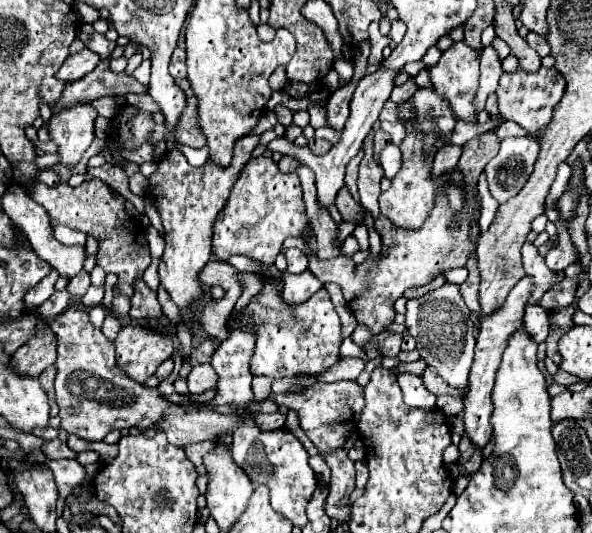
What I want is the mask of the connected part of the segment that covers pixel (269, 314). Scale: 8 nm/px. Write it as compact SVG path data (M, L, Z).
M266 285L260 295L256 295L234 327L256 325L256 345L250 361L250 371L254 375L268 377L294 377L294 375L318 375L338 361L338 347L342 343L340 318L326 289L316 291L300 307L286 307L280 299L280 291Z

